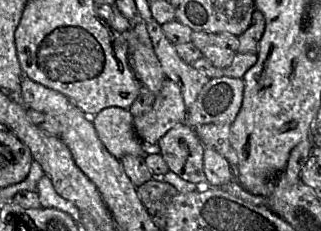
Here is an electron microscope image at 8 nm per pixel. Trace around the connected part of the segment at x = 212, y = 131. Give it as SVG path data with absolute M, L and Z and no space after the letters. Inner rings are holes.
M201 124L194 131L205 147L210 147L228 161L234 178L237 176L238 157L230 143L230 124Z

